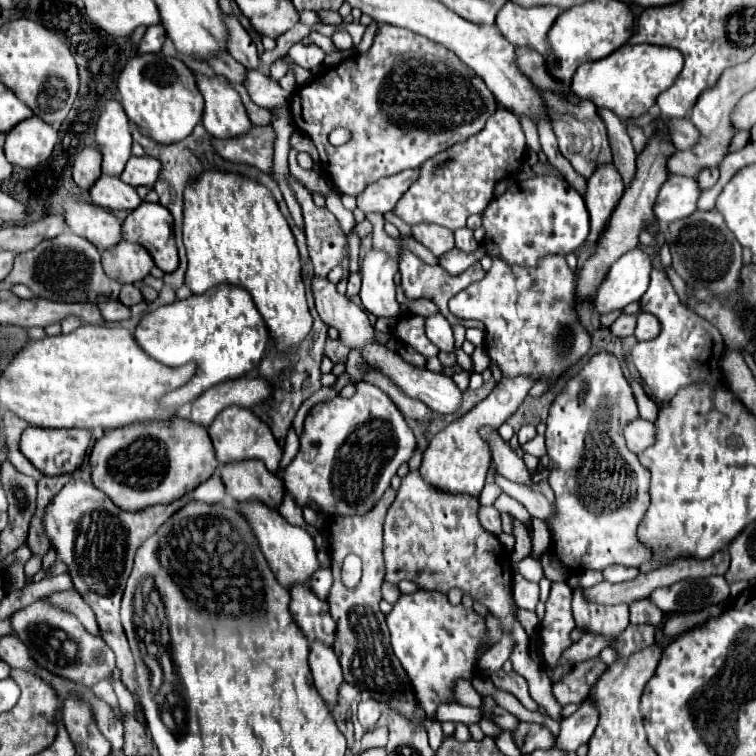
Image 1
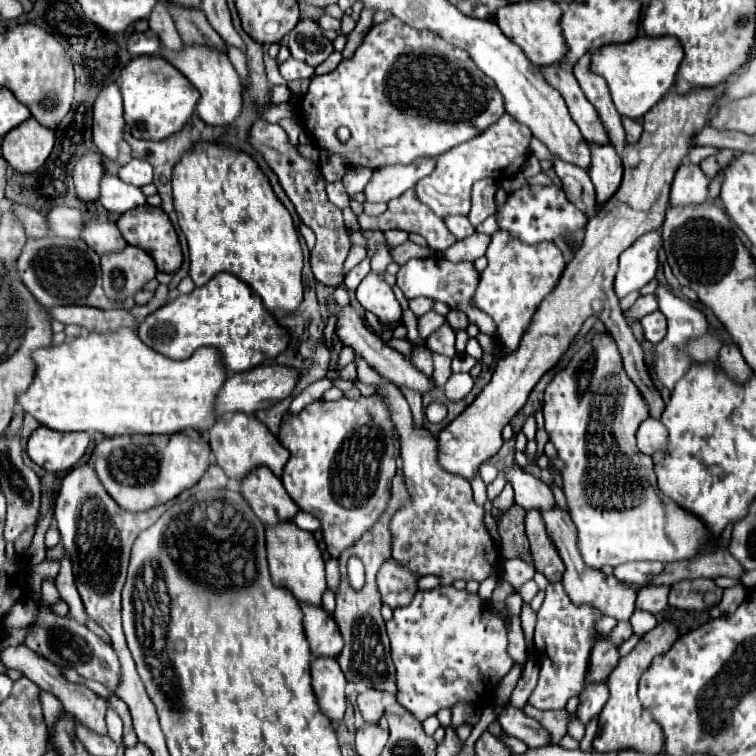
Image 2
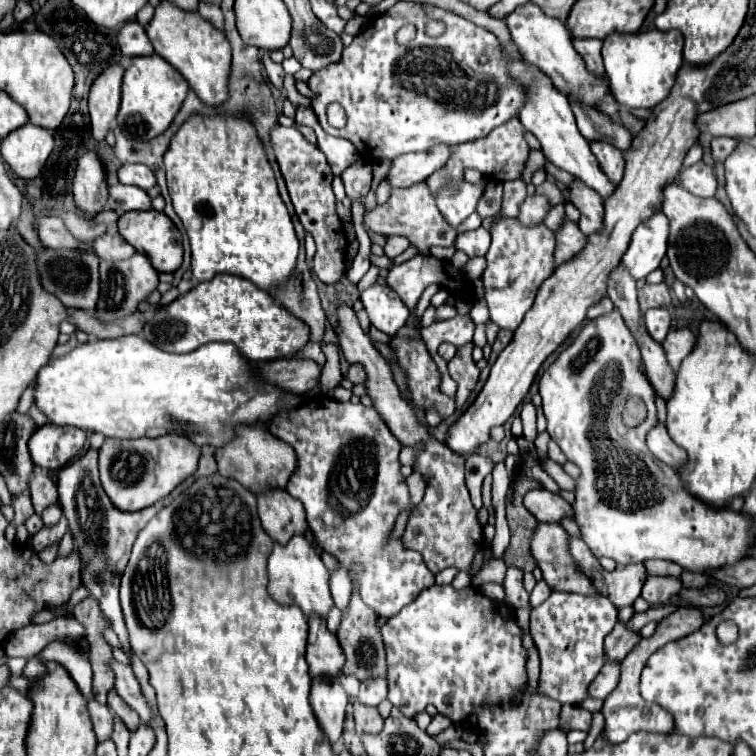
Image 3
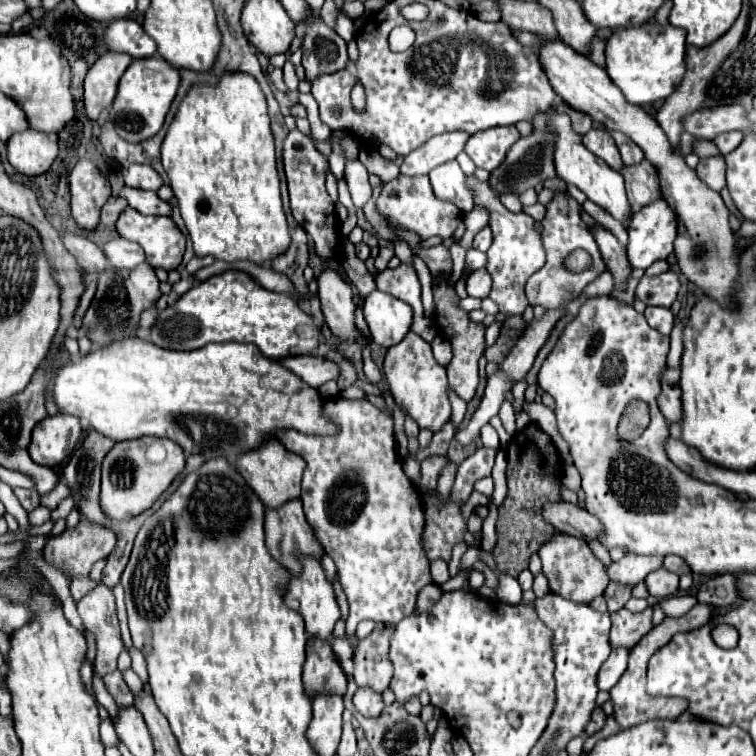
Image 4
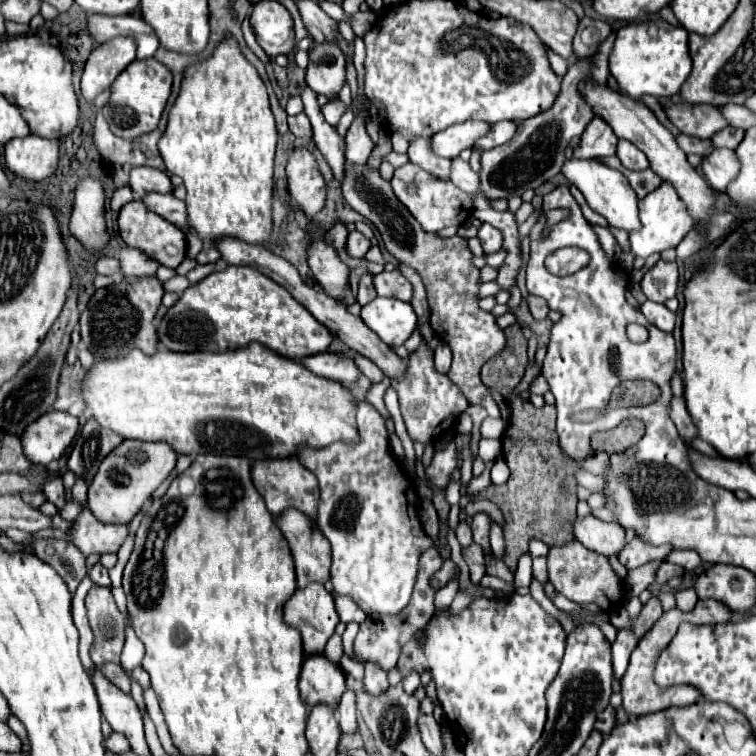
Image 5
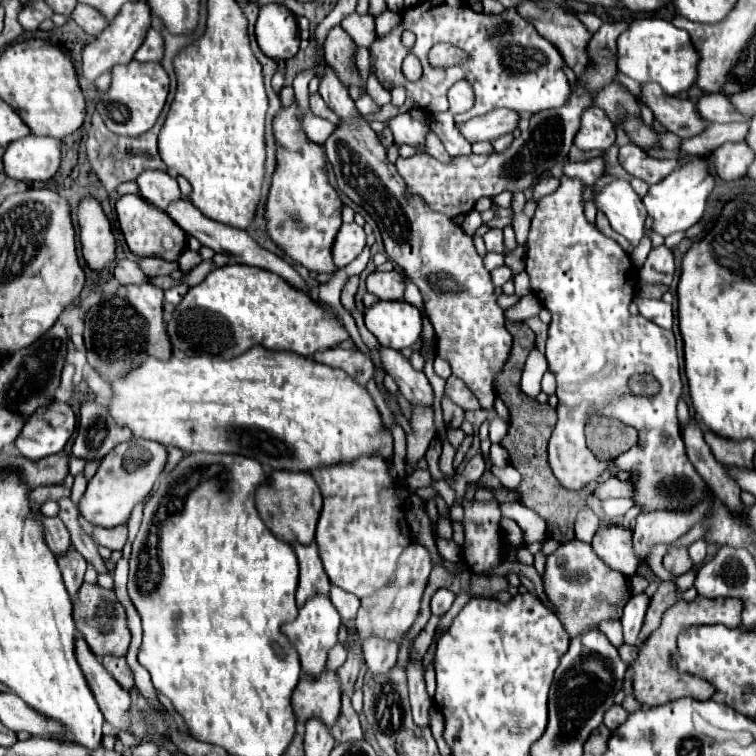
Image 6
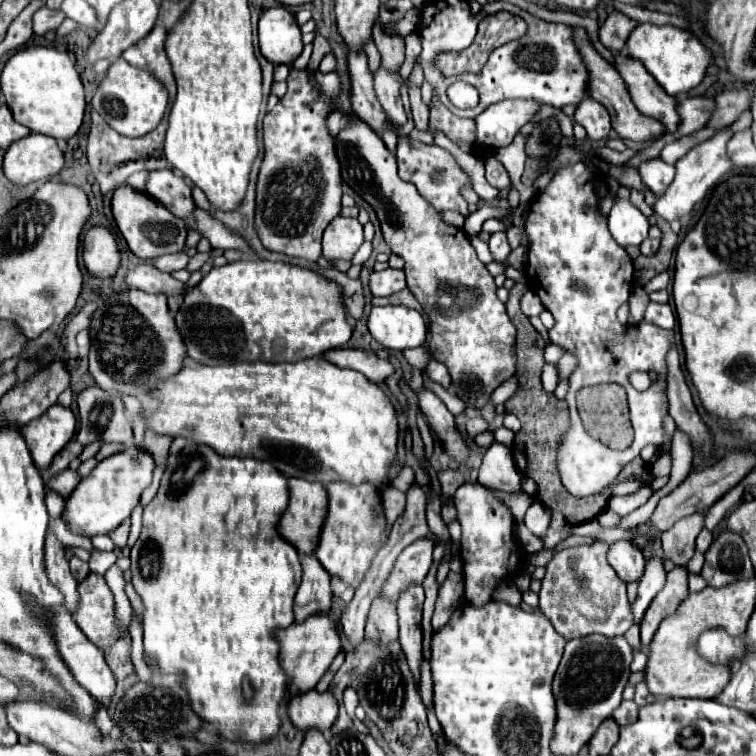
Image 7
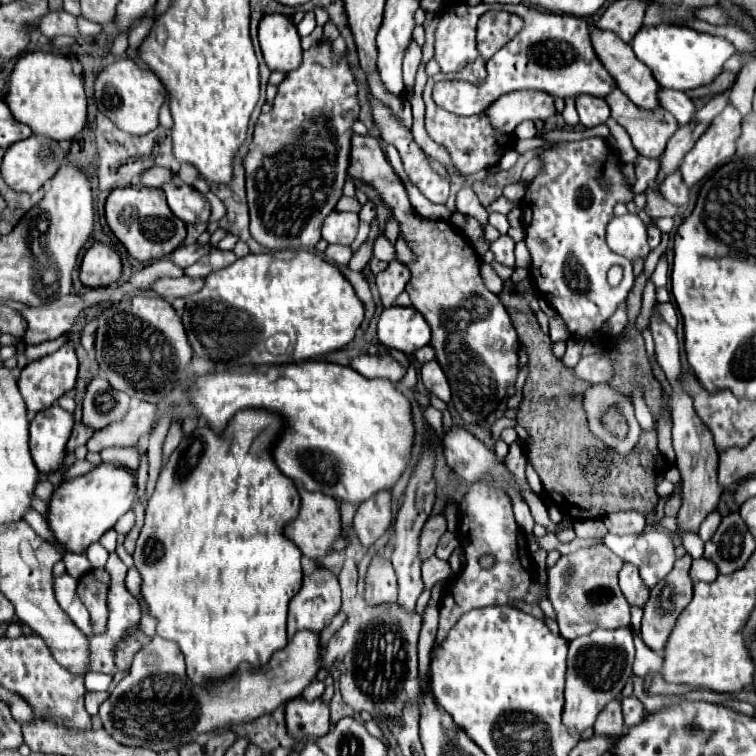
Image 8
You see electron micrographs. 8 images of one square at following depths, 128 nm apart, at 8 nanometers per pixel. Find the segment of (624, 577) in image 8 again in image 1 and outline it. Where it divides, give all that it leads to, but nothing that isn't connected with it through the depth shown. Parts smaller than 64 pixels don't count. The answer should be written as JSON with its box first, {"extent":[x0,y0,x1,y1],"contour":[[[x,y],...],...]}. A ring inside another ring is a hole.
{"extent":[482,428,534,486],"contour":[[[482,428],[482,438],[486,438],[492,446],[492,460],[494,460],[494,466],[498,470],[498,474],[502,474],[506,480],[510,482],[520,482],[522,486],[528,486],[528,484],[534,484],[532,482],[532,474],[530,470],[526,468],[524,460],[518,458],[518,454],[514,450],[510,450],[508,442],[504,442],[500,438],[498,432],[490,430],[490,428]]]}

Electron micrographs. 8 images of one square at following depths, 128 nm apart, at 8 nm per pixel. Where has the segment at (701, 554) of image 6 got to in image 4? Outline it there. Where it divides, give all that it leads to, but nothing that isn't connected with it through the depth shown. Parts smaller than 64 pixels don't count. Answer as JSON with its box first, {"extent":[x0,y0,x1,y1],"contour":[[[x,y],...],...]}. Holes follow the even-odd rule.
{"extent":[664,554,690,576],"contour":[[[672,554],[664,558],[664,568],[678,574],[678,576],[680,574],[690,574],[690,568],[686,566],[686,562],[682,558],[678,558],[678,556],[672,556]]]}

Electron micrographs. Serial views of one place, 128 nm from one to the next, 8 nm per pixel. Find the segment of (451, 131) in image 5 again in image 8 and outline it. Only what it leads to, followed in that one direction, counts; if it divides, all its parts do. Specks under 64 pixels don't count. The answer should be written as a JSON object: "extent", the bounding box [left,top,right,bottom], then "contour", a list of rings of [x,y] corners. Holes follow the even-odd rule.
{"extent":[486,90,554,134],"contour":[[[514,90],[514,94],[504,94],[486,110],[492,126],[506,134],[512,134],[522,120],[546,120],[554,112],[554,98],[540,90]]]}

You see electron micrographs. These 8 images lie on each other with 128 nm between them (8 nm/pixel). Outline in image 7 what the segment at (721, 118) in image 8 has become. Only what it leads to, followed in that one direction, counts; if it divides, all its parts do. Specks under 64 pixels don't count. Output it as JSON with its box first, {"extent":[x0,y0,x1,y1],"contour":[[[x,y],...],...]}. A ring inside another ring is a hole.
{"extent":[654,126,734,222],"contour":[[[724,126],[724,128],[718,128],[712,138],[708,138],[708,140],[696,144],[692,150],[688,150],[676,162],[676,178],[668,186],[668,190],[662,196],[658,196],[658,200],[654,204],[654,212],[660,214],[662,218],[666,218],[668,222],[690,214],[690,210],[694,208],[694,204],[700,202],[708,194],[708,190],[722,180],[722,176],[728,170],[732,170],[732,162],[730,162],[730,158],[726,154],[726,144],[728,144],[728,140],[732,136],[734,136],[732,128],[730,126]]]}

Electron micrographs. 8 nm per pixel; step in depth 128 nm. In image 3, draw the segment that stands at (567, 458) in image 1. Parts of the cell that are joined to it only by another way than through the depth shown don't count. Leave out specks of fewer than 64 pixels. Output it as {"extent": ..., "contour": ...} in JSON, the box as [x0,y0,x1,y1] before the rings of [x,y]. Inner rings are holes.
{"extent":[540,312,754,572],"contour":[[[610,312],[610,314],[602,314],[598,316],[596,320],[584,324],[584,328],[580,330],[580,334],[574,338],[574,342],[564,350],[560,352],[560,356],[544,370],[544,374],[540,376],[540,396],[542,396],[542,408],[544,408],[544,414],[546,414],[546,420],[548,420],[548,432],[552,436],[552,440],[562,448],[562,452],[566,454],[566,458],[570,462],[574,462],[578,468],[580,468],[580,478],[578,478],[578,488],[576,488],[576,502],[572,504],[574,510],[576,510],[576,522],[582,530],[582,536],[584,536],[584,542],[588,544],[590,552],[596,556],[596,558],[612,558],[616,560],[618,564],[630,564],[630,562],[644,562],[644,560],[650,560],[650,558],[660,558],[660,560],[670,560],[670,562],[676,562],[680,564],[684,570],[690,570],[690,572],[706,572],[706,570],[718,570],[718,566],[730,566],[730,562],[738,562],[738,558],[746,558],[746,546],[750,546],[750,534],[754,534],[754,518],[746,518],[742,512],[734,512],[730,506],[726,510],[710,510],[710,506],[706,506],[704,502],[698,502],[684,486],[682,486],[682,478],[674,480],[676,476],[676,470],[668,468],[666,464],[660,464],[648,450],[646,446],[646,434],[658,424],[658,418],[656,418],[656,406],[654,406],[654,388],[650,386],[650,382],[646,380],[642,368],[642,356],[640,356],[640,350],[638,350],[638,342],[634,342],[634,334],[630,334],[630,328],[626,326],[626,322],[622,322],[622,316],[618,312]],[[630,396],[640,396],[644,402],[648,402],[648,418],[644,420],[644,424],[640,424],[638,428],[626,428],[622,424],[622,410],[624,410],[624,404]]]}

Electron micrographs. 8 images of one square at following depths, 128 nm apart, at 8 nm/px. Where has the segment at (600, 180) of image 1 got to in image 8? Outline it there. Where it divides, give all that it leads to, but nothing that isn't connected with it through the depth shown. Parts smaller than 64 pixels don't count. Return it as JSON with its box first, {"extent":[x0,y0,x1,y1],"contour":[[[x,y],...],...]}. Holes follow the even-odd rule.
{"extent":[576,94,610,128],"contour":[[[586,94],[586,96],[578,96],[576,100],[576,110],[580,114],[580,122],[586,128],[592,128],[596,124],[602,124],[610,118],[610,108],[606,104],[604,98]]]}

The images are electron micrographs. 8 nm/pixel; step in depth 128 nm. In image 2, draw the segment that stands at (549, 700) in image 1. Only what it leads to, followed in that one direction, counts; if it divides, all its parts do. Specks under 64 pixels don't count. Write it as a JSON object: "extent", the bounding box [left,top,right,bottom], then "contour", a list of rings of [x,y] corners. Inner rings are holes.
{"extent":[354,352,500,586],"contour":[[[354,352],[354,364],[358,368],[358,380],[366,386],[374,386],[376,394],[388,404],[400,438],[404,480],[412,496],[412,502],[398,510],[390,522],[392,556],[414,574],[440,576],[444,586],[456,580],[486,580],[492,572],[498,572],[500,554],[486,530],[484,508],[476,506],[472,500],[470,482],[458,478],[458,474],[446,474],[442,466],[438,466],[438,440],[424,426],[414,426],[410,406],[400,388],[388,378],[382,378],[382,374],[378,374],[358,352]]]}

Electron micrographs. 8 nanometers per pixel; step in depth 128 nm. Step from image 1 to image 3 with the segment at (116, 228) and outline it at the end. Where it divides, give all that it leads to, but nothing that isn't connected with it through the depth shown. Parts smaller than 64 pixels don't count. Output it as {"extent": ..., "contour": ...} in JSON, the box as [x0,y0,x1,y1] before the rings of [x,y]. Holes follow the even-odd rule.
{"extent":[94,234,136,262],"contour":[[[102,234],[94,240],[94,252],[98,258],[108,262],[120,262],[136,254],[134,246],[130,246],[120,234]]]}

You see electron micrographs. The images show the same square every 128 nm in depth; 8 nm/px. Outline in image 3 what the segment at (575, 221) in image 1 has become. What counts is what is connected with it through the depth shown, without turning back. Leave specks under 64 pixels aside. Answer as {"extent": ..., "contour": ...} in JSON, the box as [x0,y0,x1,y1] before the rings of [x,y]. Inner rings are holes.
{"extent":[518,196,550,226],"contour":[[[532,196],[532,198],[526,198],[524,204],[520,206],[520,216],[518,220],[532,226],[532,224],[540,224],[546,216],[546,212],[550,210],[550,202],[546,196]]]}

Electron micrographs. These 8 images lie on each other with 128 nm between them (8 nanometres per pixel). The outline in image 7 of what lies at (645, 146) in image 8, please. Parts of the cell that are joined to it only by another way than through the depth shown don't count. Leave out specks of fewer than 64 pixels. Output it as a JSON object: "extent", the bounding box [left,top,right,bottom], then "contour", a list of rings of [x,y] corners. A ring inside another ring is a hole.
{"extent":[574,28,666,144],"contour":[[[576,28],[574,30],[574,38],[576,38],[576,46],[584,58],[584,64],[590,72],[590,98],[594,98],[596,102],[600,102],[602,106],[608,108],[610,116],[612,116],[612,128],[618,132],[620,138],[628,138],[632,142],[638,142],[638,144],[646,144],[648,140],[652,140],[652,136],[660,136],[666,132],[666,126],[662,126],[662,122],[654,120],[654,118],[648,118],[644,116],[642,112],[638,112],[638,108],[634,106],[634,102],[630,100],[628,96],[628,90],[626,90],[626,84],[622,82],[622,78],[618,76],[618,70],[608,64],[596,50],[594,46],[590,44],[588,36],[586,36],[586,30],[582,28]]]}

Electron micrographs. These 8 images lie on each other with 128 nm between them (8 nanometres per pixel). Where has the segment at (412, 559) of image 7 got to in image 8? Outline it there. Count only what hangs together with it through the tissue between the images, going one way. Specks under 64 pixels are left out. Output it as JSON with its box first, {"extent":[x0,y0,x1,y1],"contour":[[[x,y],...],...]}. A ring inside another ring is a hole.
{"extent":[420,514,446,560],"contour":[[[444,514],[430,516],[420,534],[420,560],[426,560],[434,554],[436,544],[444,532],[446,532],[446,516]]]}

